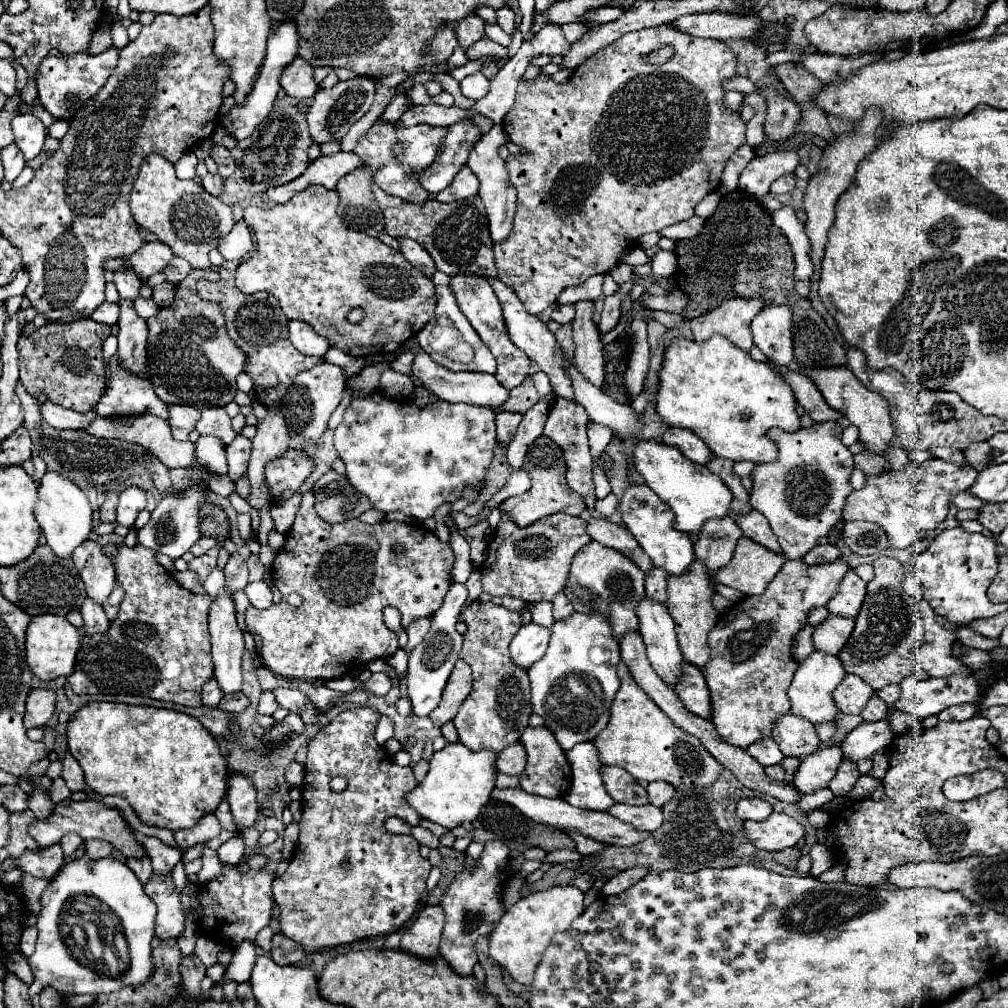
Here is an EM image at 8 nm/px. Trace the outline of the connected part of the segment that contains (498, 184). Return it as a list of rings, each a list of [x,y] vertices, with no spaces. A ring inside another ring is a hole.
[[[494,124],[485,136],[479,138],[479,142],[473,146],[473,150],[469,154],[469,160],[467,160],[467,166],[477,174],[479,182],[481,182],[479,196],[481,196],[481,202],[483,202],[483,206],[487,210],[489,230],[491,230],[493,242],[503,242],[513,232],[513,216],[515,216],[515,200],[517,200],[517,194],[515,194],[515,188],[507,180],[505,162],[497,154],[497,148],[508,141],[509,139],[503,130],[503,126],[501,124]]]

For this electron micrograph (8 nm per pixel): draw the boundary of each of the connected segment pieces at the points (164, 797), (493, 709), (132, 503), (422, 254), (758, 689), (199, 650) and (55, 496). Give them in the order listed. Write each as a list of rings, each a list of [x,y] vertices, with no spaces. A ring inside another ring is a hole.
[[[89,702],[67,724],[67,746],[85,772],[85,782],[101,796],[125,798],[139,818],[171,830],[191,828],[199,818],[215,812],[227,794],[227,762],[219,754],[217,740],[189,714],[113,702]]]
[[[477,600],[465,608],[463,620],[467,624],[467,632],[463,634],[461,658],[473,670],[473,692],[469,698],[465,698],[453,722],[459,734],[459,742],[469,750],[491,750],[499,754],[507,746],[519,742],[531,714],[527,672],[515,670],[509,660],[509,644],[521,628],[521,614],[509,612],[507,608],[495,606],[493,602]]]
[[[129,486],[119,494],[119,506],[117,506],[117,522],[121,526],[131,528],[137,514],[145,508],[147,504],[147,494],[145,490],[137,488],[137,486]]]
[[[399,238],[399,242],[401,242],[401,252],[403,252],[403,256],[417,268],[417,270],[421,270],[427,278],[431,278],[433,274],[435,274],[435,262],[433,262],[433,258],[429,256],[429,252],[419,244],[419,242],[415,242],[415,240],[411,240],[411,238]]]
[[[843,558],[827,566],[807,566],[801,560],[799,562],[787,560],[761,596],[743,598],[729,612],[721,614],[717,626],[709,634],[711,662],[701,672],[711,692],[711,708],[713,708],[711,722],[715,724],[715,728],[719,730],[725,742],[747,748],[749,744],[761,738],[769,738],[775,720],[789,714],[791,702],[787,698],[787,688],[795,676],[795,670],[799,668],[799,664],[791,654],[793,638],[809,624],[807,622],[809,612],[813,608],[827,606],[827,602],[839,592],[839,584],[847,570],[849,570],[849,564]]]
[[[109,542],[103,548],[103,554],[111,560],[111,564],[117,570],[117,582],[123,586],[125,590],[125,598],[121,602],[121,610],[115,622],[111,622],[111,628],[107,630],[107,634],[99,634],[99,636],[91,636],[91,638],[83,638],[81,640],[81,648],[79,648],[79,656],[75,662],[75,670],[73,674],[67,678],[73,692],[75,694],[135,694],[135,696],[147,696],[147,698],[155,698],[155,700],[165,700],[165,702],[175,702],[175,704],[183,704],[183,706],[191,706],[191,708],[199,708],[201,706],[201,688],[203,684],[211,678],[213,674],[213,662],[211,662],[211,638],[209,638],[209,606],[211,606],[211,598],[207,594],[193,594],[189,590],[185,590],[183,586],[177,584],[177,580],[171,576],[171,572],[167,572],[155,558],[155,552],[151,548],[145,548],[141,544],[129,548],[125,542]]]
[[[47,472],[37,488],[39,502],[35,506],[35,518],[47,538],[47,544],[53,548],[57,558],[71,558],[73,550],[81,546],[89,532],[93,530],[93,516],[91,516],[91,504],[87,496],[73,484],[67,482],[67,478],[59,478],[59,474]]]

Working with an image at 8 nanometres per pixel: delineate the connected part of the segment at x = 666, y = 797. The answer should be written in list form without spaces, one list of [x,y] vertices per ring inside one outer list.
[[[653,782],[647,786],[647,798],[651,806],[661,808],[665,802],[669,802],[675,794],[673,786],[667,786],[667,782]]]

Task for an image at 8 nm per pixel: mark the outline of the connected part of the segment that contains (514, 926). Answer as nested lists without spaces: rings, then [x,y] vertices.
[[[555,886],[545,892],[535,892],[521,898],[499,920],[497,928],[489,936],[489,954],[499,962],[515,982],[531,984],[535,968],[557,932],[563,932],[583,912],[583,892],[575,886]]]

